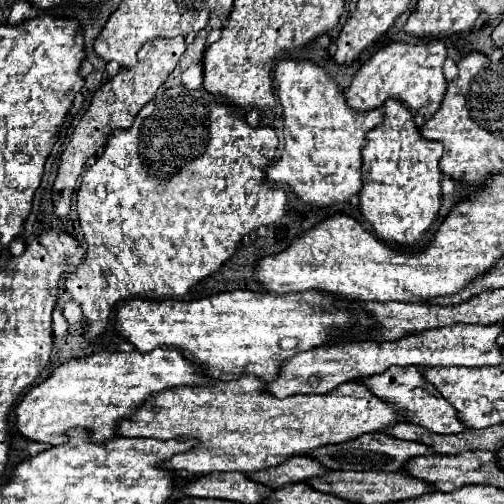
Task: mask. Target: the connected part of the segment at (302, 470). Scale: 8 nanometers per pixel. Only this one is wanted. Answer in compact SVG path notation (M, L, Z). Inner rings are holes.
M293 456L291 460L287 460L281 466L251 472L247 476L265 486L281 488L283 484L303 482L303 480L309 480L311 476L323 476L323 472L329 472L329 470L325 470L323 464L319 464L319 460L315 460L311 456Z

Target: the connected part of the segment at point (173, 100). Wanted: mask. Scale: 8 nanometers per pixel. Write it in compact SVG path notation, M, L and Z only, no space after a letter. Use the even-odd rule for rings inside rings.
M183 86L159 88L155 98L137 114L137 118L129 130L111 132L105 152L83 174L83 182L77 190L77 214L79 214L83 238L87 242L87 254L85 254L83 264L65 282L67 292L81 306L83 316L87 320L87 326L83 332L87 342L95 342L103 336L113 308L119 302L123 302L125 298L131 298L131 296L185 296L195 284L199 284L203 278L217 272L223 266L223 262L227 262L235 254L237 244L245 234L251 234L261 226L271 226L284 215L285 202L287 202L285 192L281 188L279 190L273 188L267 182L267 168L275 162L275 150L277 150L275 130L271 130L267 126L251 128L241 114L233 112L231 106L227 106L225 102L211 96L205 88L197 88L197 90L185 90Z

